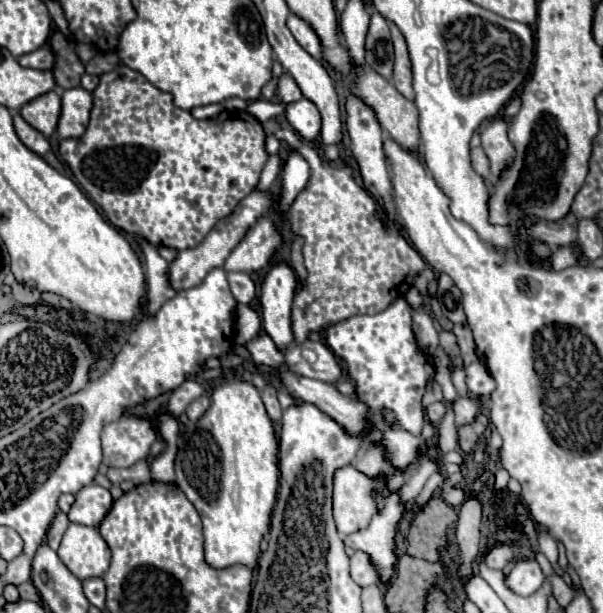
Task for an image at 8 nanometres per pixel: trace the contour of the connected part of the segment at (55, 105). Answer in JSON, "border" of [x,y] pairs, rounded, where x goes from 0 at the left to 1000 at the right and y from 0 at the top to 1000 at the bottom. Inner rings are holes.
{"border":[[[95,150],[71,153],[35,176],[35,189],[65,212],[75,225],[85,225],[95,212],[95,199],[101,189],[101,160]]]}

